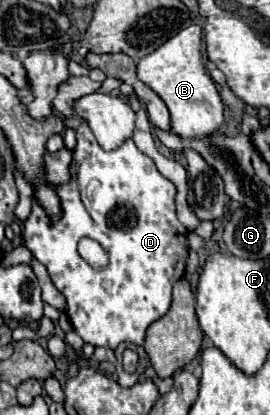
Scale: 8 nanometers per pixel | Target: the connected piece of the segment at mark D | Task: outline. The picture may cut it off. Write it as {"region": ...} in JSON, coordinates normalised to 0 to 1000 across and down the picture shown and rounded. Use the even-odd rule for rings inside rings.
{"region":[[[319,296],[281,311],[289,349],[274,359],[274,407],[296,455],[252,455],[252,446],[200,451],[222,465],[222,484],[237,494],[237,523],[207,533],[207,542],[178,542],[178,523],[163,523],[163,504],[148,494],[119,494],[119,518],[89,533],[89,576],[96,595],[119,614],[178,648],[200,692],[244,716],[252,725],[252,764],[274,783],[274,798],[348,836],[407,836],[430,841],[444,827],[474,822],[496,831],[533,827],[533,802],[556,778],[593,769],[637,730],[637,687],[659,648],[667,672],[681,663],[696,595],[689,595],[689,552],[652,523],[644,480],[652,480],[652,446],[615,431],[570,398],[570,388],[511,364],[489,335],[459,340],[422,364],[385,364],[348,320]],[[304,571],[356,576],[378,600],[400,610],[400,639],[385,648],[341,648],[296,614],[289,614],[289,581]]]}

